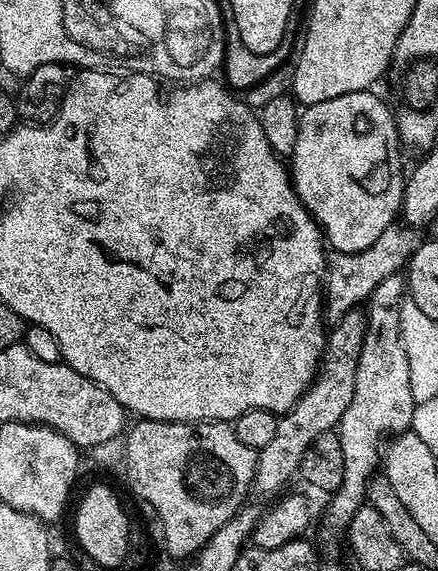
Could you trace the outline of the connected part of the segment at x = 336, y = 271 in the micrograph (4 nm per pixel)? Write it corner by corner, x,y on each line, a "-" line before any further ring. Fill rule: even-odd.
394,223
366,247
366,251
357,253
329,252
324,266
326,278
326,304
322,313
329,322
337,323
350,310
363,306
368,296
382,283
382,279
390,279
390,275
401,272
407,266
414,250
419,247
422,240
415,228
403,223

